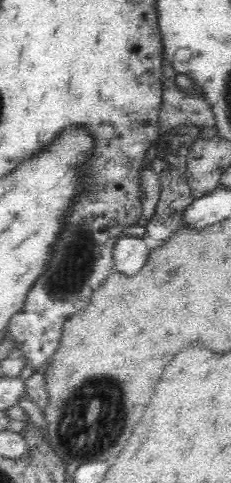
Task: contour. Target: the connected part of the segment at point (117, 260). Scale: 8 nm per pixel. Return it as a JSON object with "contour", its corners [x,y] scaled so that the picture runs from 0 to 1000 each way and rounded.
{"contour":[[[511,491],[485,516],[489,557],[550,569],[593,565],[628,549],[645,526],[649,520],[623,495],[606,491]]]}

